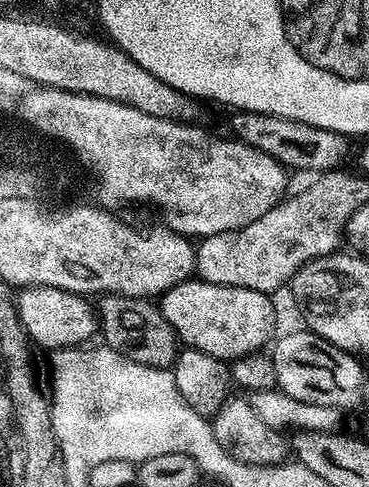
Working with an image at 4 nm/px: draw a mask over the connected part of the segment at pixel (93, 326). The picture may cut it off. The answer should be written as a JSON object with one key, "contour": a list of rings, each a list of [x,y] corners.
{"contour":[[[25,287],[18,292],[19,316],[36,348],[75,349],[97,331],[97,311],[84,296],[56,287]]]}

